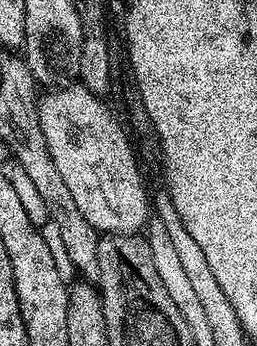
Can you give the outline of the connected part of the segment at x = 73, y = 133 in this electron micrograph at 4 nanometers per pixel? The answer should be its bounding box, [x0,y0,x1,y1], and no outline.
[39,83,151,235]

